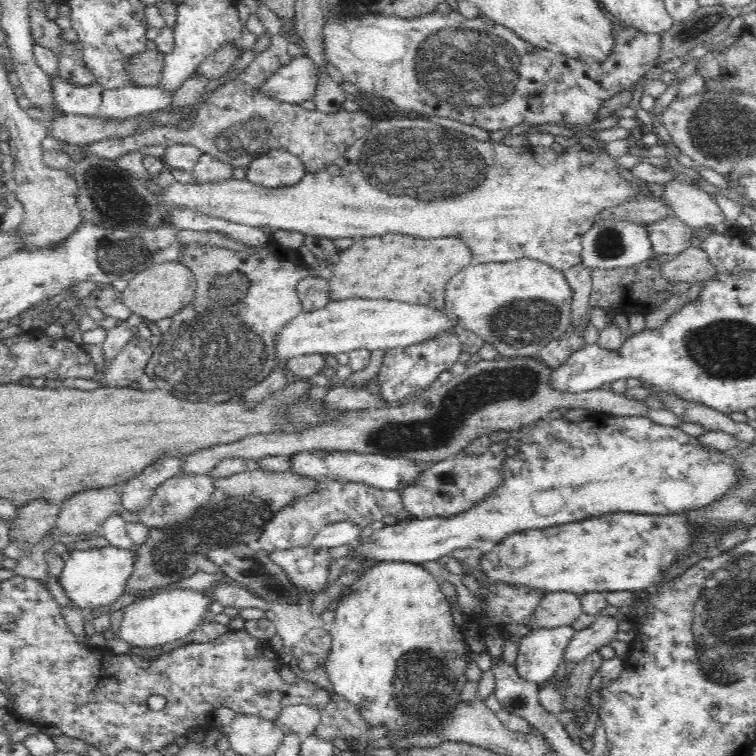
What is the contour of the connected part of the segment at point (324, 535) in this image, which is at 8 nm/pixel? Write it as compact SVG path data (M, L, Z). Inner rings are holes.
M343 521L322 528L320 532L309 540L307 547L315 548L317 551L324 548L340 548L340 546L350 546L357 543L362 536L362 527L356 524Z

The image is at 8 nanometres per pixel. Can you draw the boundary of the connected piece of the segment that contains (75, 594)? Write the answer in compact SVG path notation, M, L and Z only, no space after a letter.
M110 546L100 550L76 550L71 553L57 578L71 606L78 608L86 616L91 610L115 604L122 594L127 593L127 585L133 574L132 552Z

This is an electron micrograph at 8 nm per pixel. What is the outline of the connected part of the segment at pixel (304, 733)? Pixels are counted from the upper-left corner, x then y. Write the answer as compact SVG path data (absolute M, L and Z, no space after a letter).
M296 704L288 706L278 716L278 723L302 738L314 735L321 724L321 714L316 707Z

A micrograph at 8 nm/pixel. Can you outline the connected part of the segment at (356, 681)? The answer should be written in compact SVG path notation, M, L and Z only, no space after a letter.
M406 563L376 564L375 567L368 568L364 576L357 579L351 590L340 600L338 608L335 609L336 616L329 631L332 635L331 649L323 658L321 667L333 686L333 692L340 699L345 700L360 711L362 721L368 727L368 732L371 732L374 728L380 728L380 730L384 730L386 738L387 736L410 738L414 734L422 734L422 736L438 734L444 728L447 719L452 719L451 716L455 715L459 705L464 703L462 692L466 690L466 684L470 682L468 670L474 663L470 657L472 648L466 641L461 625L456 622L452 605L445 599L439 585L439 580L429 574L421 565Z

